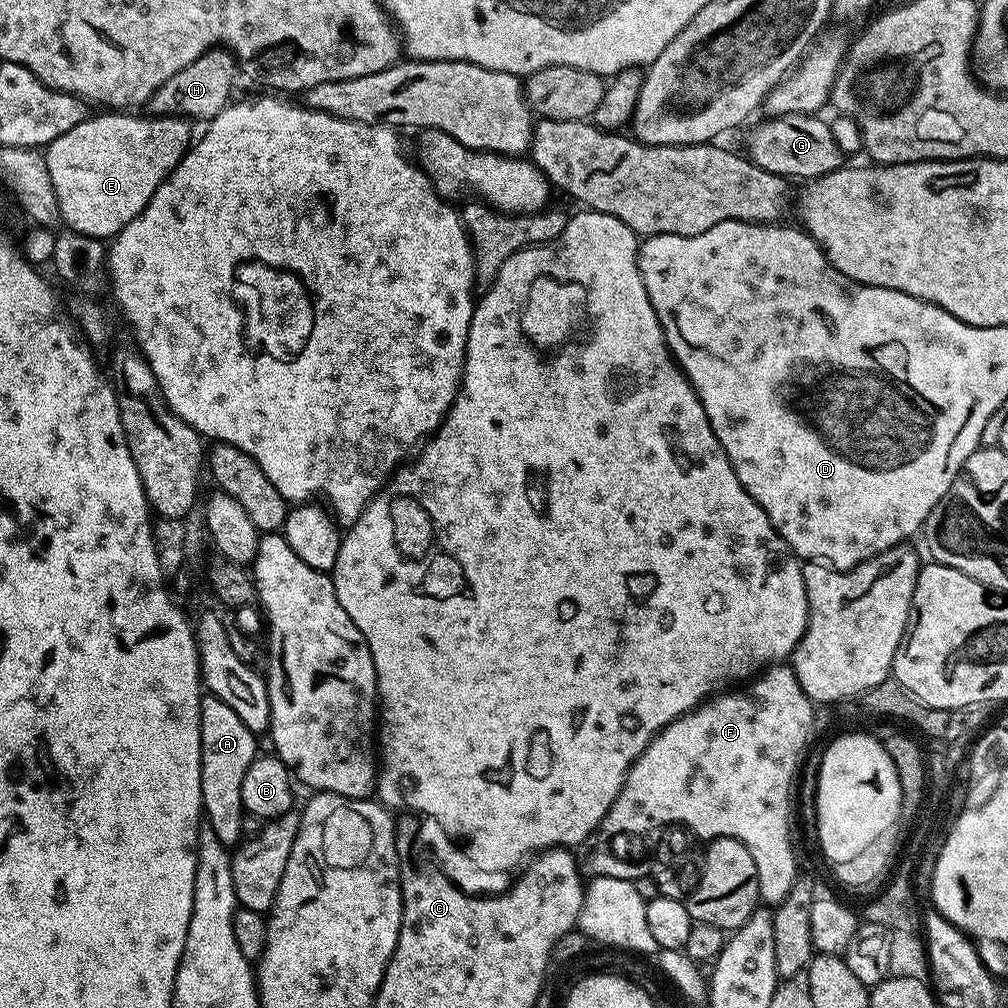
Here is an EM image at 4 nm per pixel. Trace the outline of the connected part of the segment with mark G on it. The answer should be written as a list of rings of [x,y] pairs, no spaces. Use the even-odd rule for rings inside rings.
[[[812,114],[777,116],[758,125],[748,136],[749,159],[770,173],[789,179],[816,179],[843,167],[846,156],[833,140],[831,125]]]

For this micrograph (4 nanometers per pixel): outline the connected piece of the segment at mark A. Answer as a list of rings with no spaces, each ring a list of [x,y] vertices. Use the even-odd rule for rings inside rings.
[[[206,694],[200,700],[200,781],[202,782],[203,813],[208,827],[214,830],[218,840],[224,846],[235,847],[241,841],[242,818],[245,810],[242,806],[242,781],[249,769],[250,762],[256,759],[259,749],[256,740],[257,735],[249,730],[226,702],[222,702],[216,696]]]

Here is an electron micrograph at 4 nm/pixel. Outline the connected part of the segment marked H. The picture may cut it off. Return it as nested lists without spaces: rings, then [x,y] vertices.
[[[221,46],[206,50],[190,66],[178,70],[174,78],[166,78],[158,90],[154,90],[148,99],[146,108],[154,116],[183,116],[189,122],[207,122],[213,120],[222,110],[228,107],[233,99],[232,87],[236,84],[238,76],[238,61],[236,55]]]

